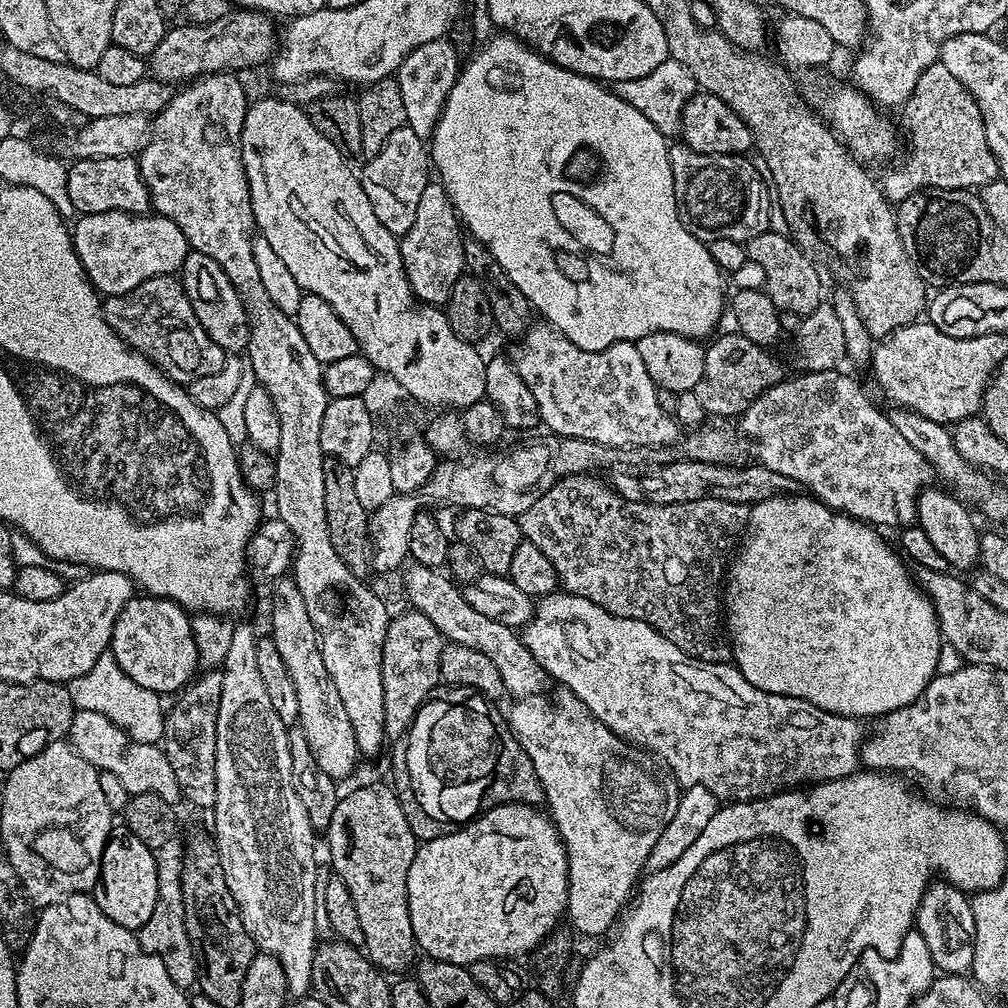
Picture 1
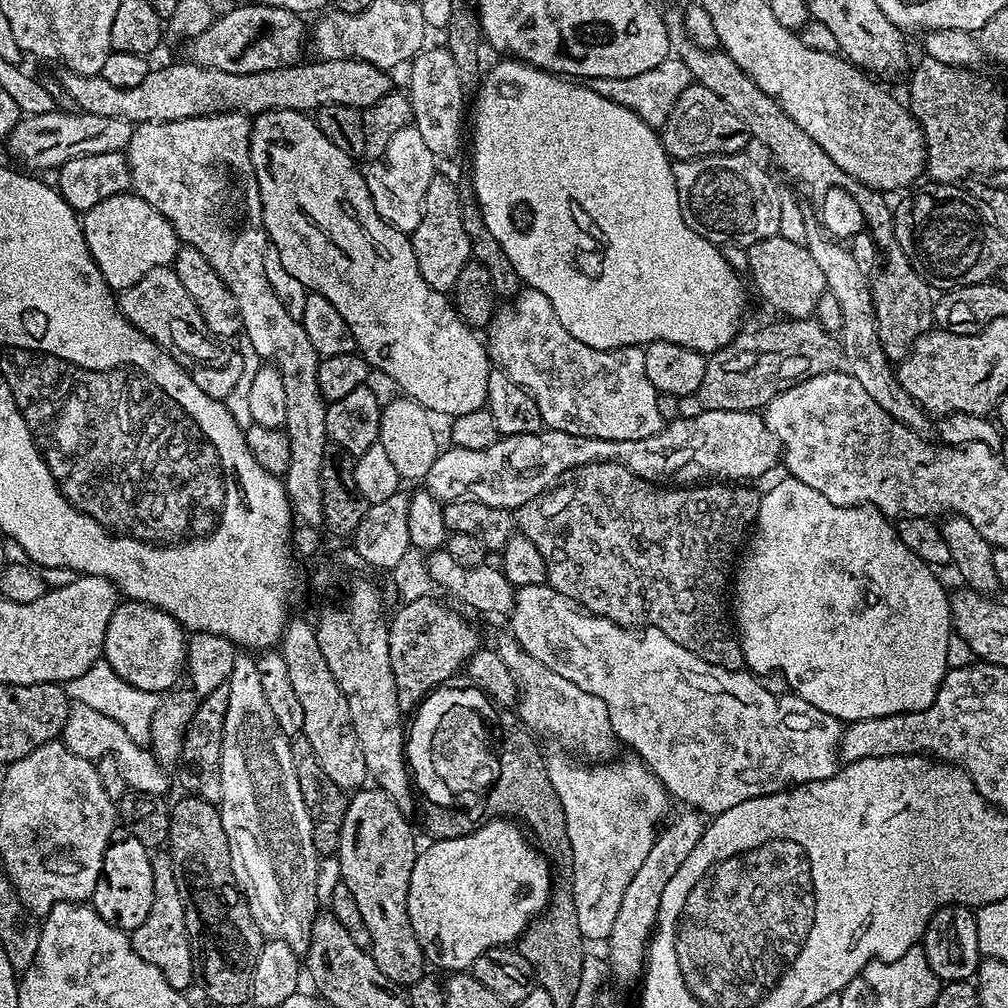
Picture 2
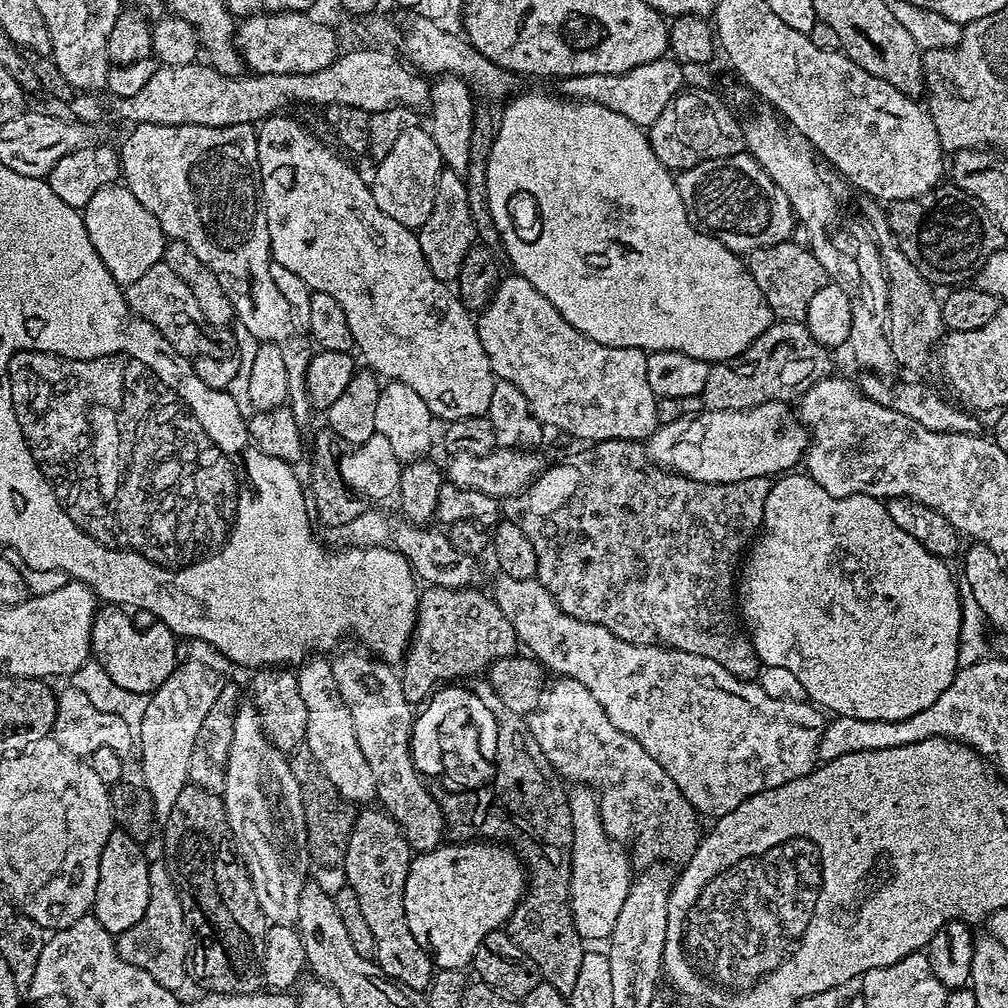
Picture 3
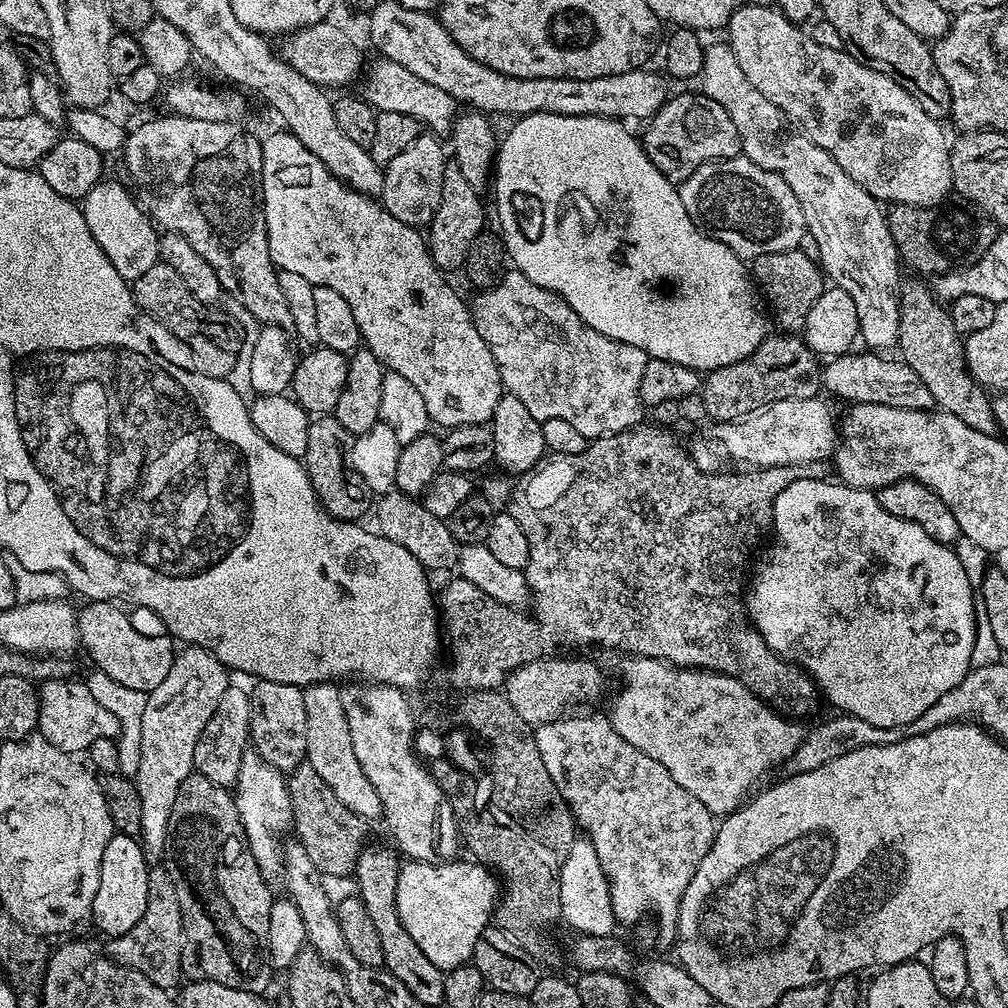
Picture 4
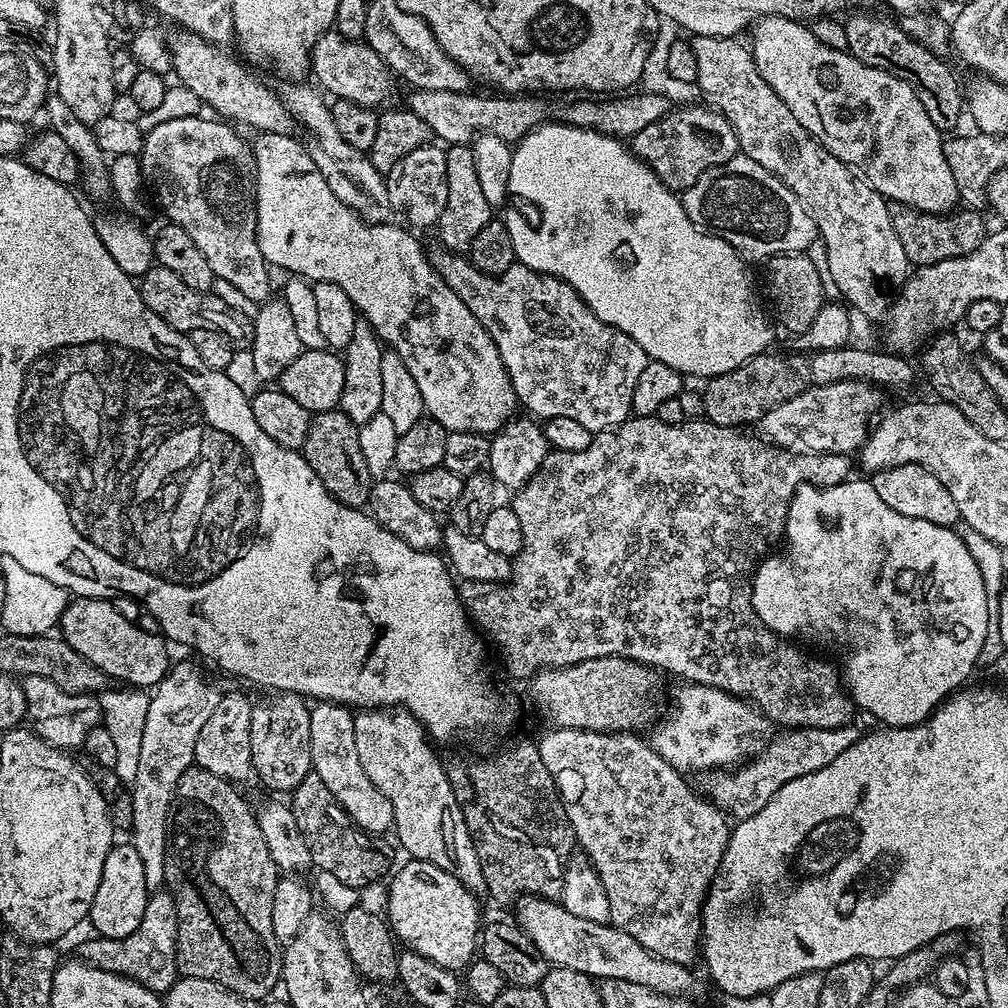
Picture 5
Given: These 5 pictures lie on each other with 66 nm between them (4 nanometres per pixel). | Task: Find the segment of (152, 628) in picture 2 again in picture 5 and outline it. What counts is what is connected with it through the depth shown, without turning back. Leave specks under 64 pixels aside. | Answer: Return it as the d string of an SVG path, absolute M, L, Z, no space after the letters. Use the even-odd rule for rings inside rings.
M73 599L60 619L59 635L67 644L74 646L86 662L98 666L98 670L105 672L113 681L141 690L155 689L170 667L169 645L163 635L147 632L134 621L127 620L116 606L110 600Z

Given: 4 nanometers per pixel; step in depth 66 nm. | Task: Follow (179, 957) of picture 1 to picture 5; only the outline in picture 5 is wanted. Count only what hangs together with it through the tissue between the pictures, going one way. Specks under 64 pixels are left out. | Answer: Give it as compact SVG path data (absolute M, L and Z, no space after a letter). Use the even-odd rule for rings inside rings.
M167 890L149 895L144 917L142 922L138 922L138 930L134 930L134 934L126 934L126 938L117 940L91 939L84 944L82 959L84 963L93 964L98 970L130 978L157 994L169 992L178 979L176 971L178 906L172 893Z

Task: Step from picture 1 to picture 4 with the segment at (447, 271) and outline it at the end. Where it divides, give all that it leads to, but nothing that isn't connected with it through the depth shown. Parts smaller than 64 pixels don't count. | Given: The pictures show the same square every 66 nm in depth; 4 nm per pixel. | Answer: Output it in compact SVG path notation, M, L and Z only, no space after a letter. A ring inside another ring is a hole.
M454 162L444 165L444 177L442 178L442 202L438 202L438 210L434 218L426 226L426 239L428 241L428 252L437 268L449 270L448 268L463 269L464 259L470 250L470 242L478 238L478 234L485 231L485 201L481 193L466 182L462 176L462 170Z

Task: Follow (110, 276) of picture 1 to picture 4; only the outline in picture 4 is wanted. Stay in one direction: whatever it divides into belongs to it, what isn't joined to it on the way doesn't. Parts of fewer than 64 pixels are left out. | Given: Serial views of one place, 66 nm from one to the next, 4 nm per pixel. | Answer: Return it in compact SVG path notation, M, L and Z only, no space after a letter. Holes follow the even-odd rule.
M101 178L86 194L82 201L86 226L90 226L90 234L94 234L94 242L102 246L102 254L110 258L114 270L122 274L129 282L142 278L150 266L161 263L161 233L152 223L148 213L140 207L139 200L131 191L128 192L116 180Z

